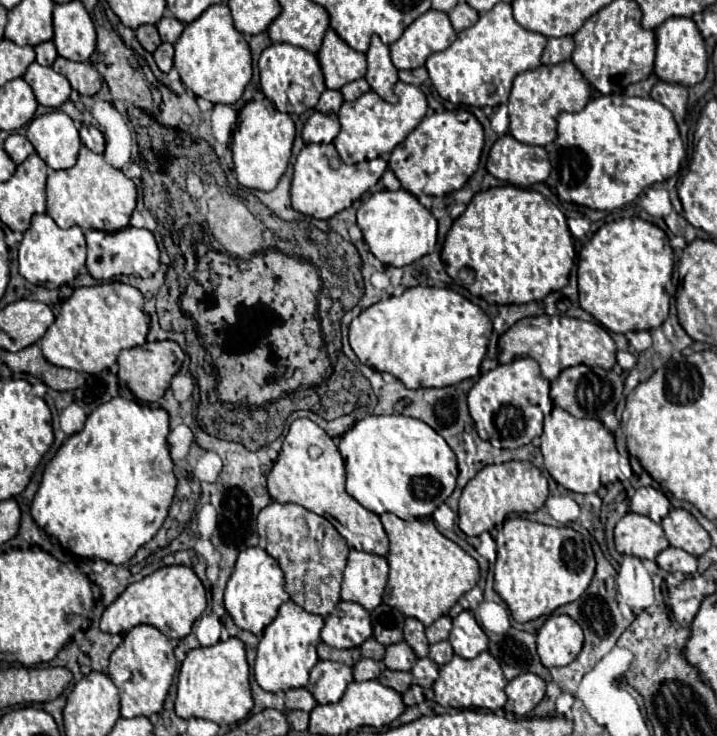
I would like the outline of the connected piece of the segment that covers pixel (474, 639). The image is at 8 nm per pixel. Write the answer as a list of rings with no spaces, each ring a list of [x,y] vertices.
[[[463,611],[453,619],[453,631],[449,635],[449,643],[453,645],[455,653],[465,659],[473,659],[479,653],[487,651],[487,635],[479,627],[471,611]]]

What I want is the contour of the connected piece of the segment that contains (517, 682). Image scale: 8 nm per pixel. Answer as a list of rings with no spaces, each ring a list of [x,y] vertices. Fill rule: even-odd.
[[[523,673],[523,675],[515,677],[507,685],[505,691],[507,691],[507,697],[509,697],[509,709],[517,717],[525,717],[543,699],[543,695],[545,695],[545,683],[535,673]]]

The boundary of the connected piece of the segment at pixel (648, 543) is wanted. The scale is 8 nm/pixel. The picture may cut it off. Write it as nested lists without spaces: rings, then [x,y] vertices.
[[[631,511],[615,525],[614,542],[619,553],[635,555],[639,559],[655,559],[669,547],[663,529],[655,521]]]

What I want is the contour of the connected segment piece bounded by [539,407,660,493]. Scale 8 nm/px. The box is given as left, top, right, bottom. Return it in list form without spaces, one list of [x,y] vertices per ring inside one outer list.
[[[553,407],[553,411],[545,419],[540,441],[539,448],[545,459],[545,469],[559,485],[569,491],[595,493],[602,485],[622,482],[632,475],[631,484],[635,489],[644,486],[660,489],[660,485],[643,469],[637,458],[631,456],[629,461],[628,456],[619,454],[614,433],[607,431],[597,419],[577,419],[561,407]]]

